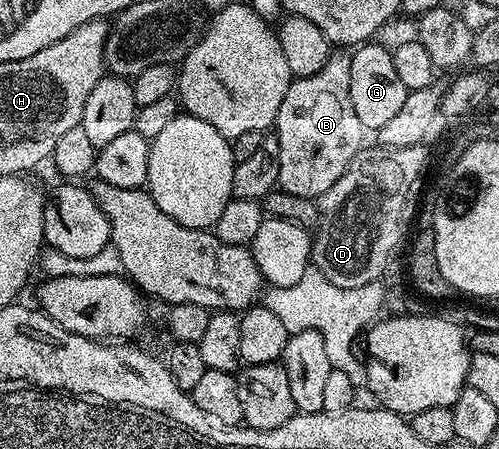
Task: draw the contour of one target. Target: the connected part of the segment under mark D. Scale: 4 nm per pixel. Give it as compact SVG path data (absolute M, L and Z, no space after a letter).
M422 144L416 146L408 146L407 148L384 148L381 146L363 147L361 152L356 154L356 158L352 158L352 162L348 166L348 170L344 170L344 174L340 174L340 178L336 178L336 182L332 182L332 186L323 195L317 197L318 205L318 227L312 232L312 264L318 269L320 274L324 274L324 278L328 278L328 282L332 282L332 286L344 286L345 288L355 288L356 286L364 286L365 284L373 284L381 281L383 278L382 271L386 268L386 263L390 260L390 255L398 248L398 243L402 239L405 241L406 227L409 226L410 220L415 219L416 209L420 204L418 198L418 183L422 180L422 171L426 168L426 152Z

